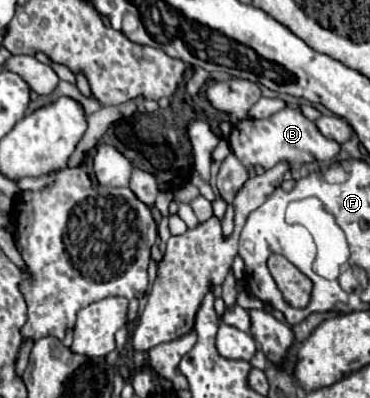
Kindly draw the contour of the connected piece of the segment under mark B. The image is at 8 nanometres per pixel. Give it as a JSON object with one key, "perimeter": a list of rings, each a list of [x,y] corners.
{"perimeter":[[[282,108],[264,120],[240,120],[238,124],[234,124],[228,142],[230,150],[244,166],[260,166],[264,170],[272,168],[278,162],[290,162],[292,166],[314,160],[328,162],[340,152],[338,142],[324,138],[314,122],[310,122],[298,108]]]}

